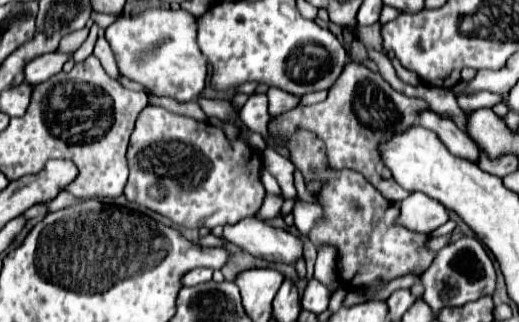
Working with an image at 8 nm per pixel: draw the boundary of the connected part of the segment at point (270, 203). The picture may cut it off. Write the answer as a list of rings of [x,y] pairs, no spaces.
[[[267,194],[267,196],[265,196],[265,200],[263,200],[263,206],[261,206],[261,210],[259,210],[261,218],[263,218],[263,220],[267,220],[267,218],[275,218],[275,216],[279,216],[283,202],[285,202],[285,198],[283,198],[283,196]]]

